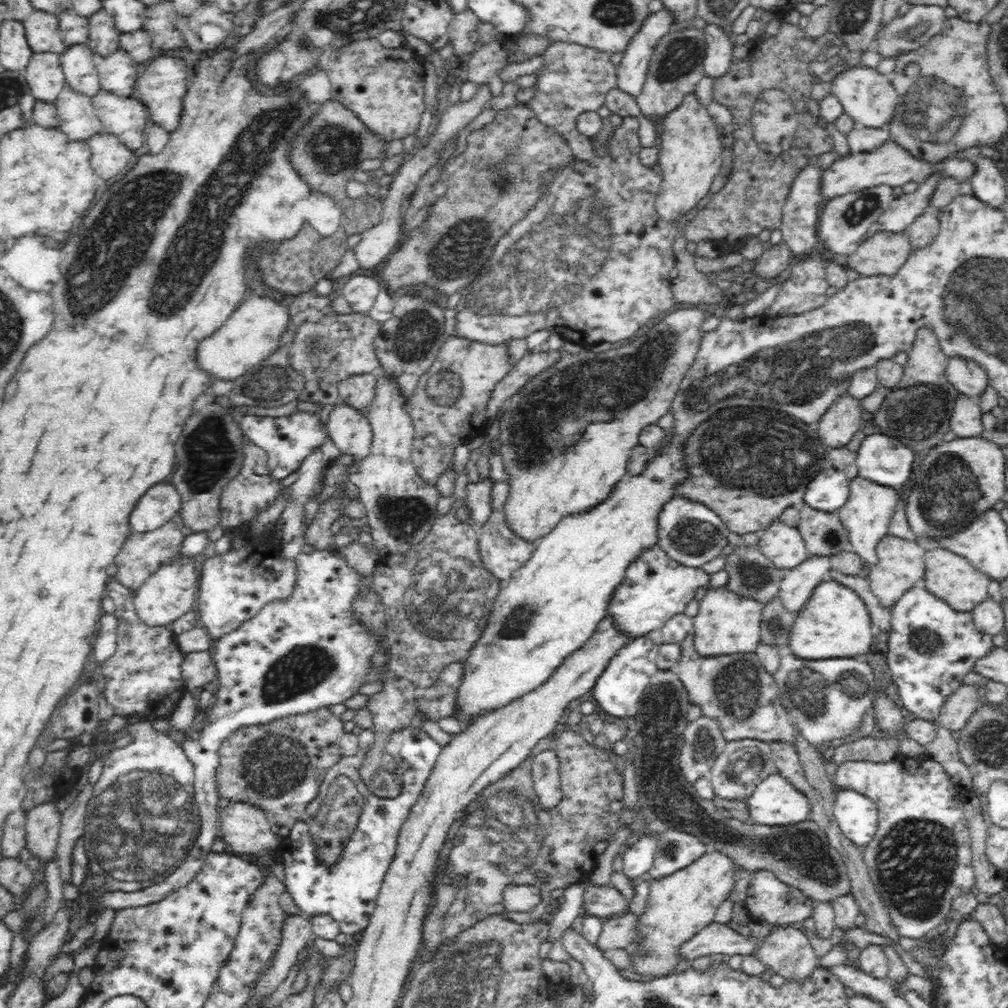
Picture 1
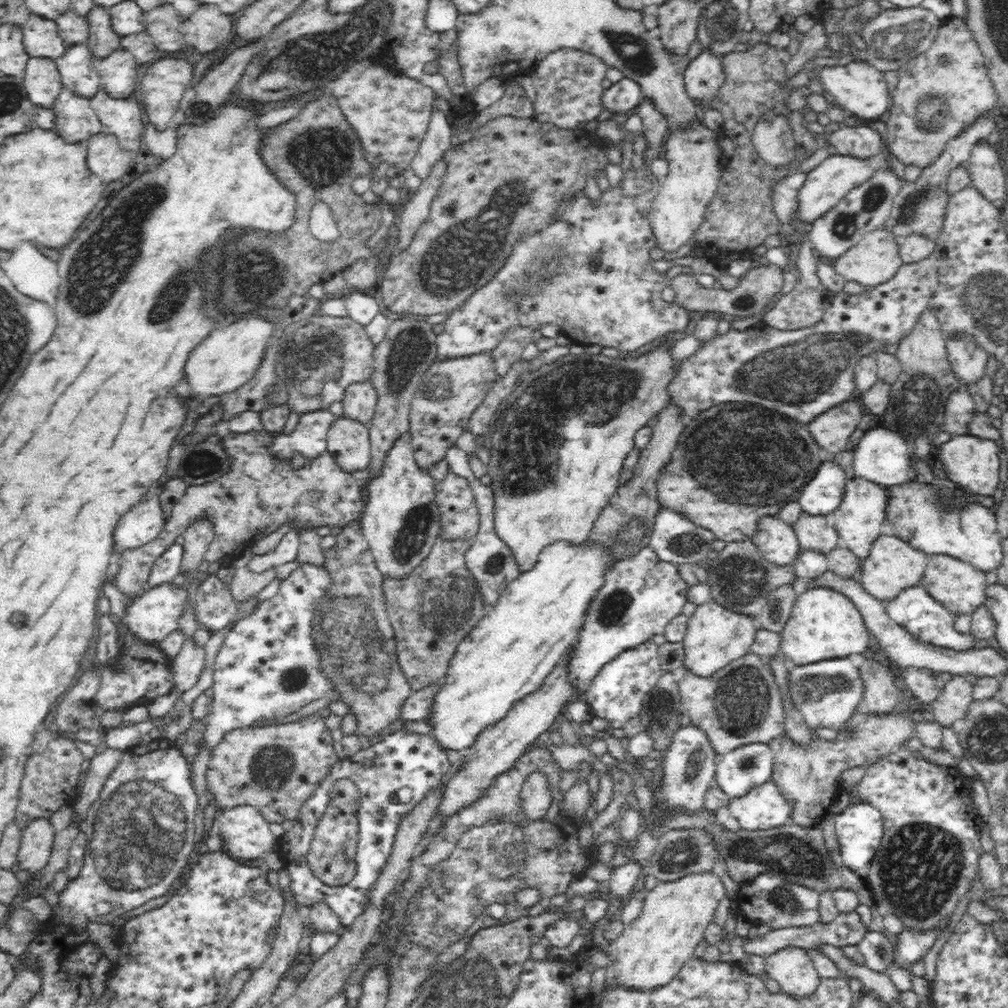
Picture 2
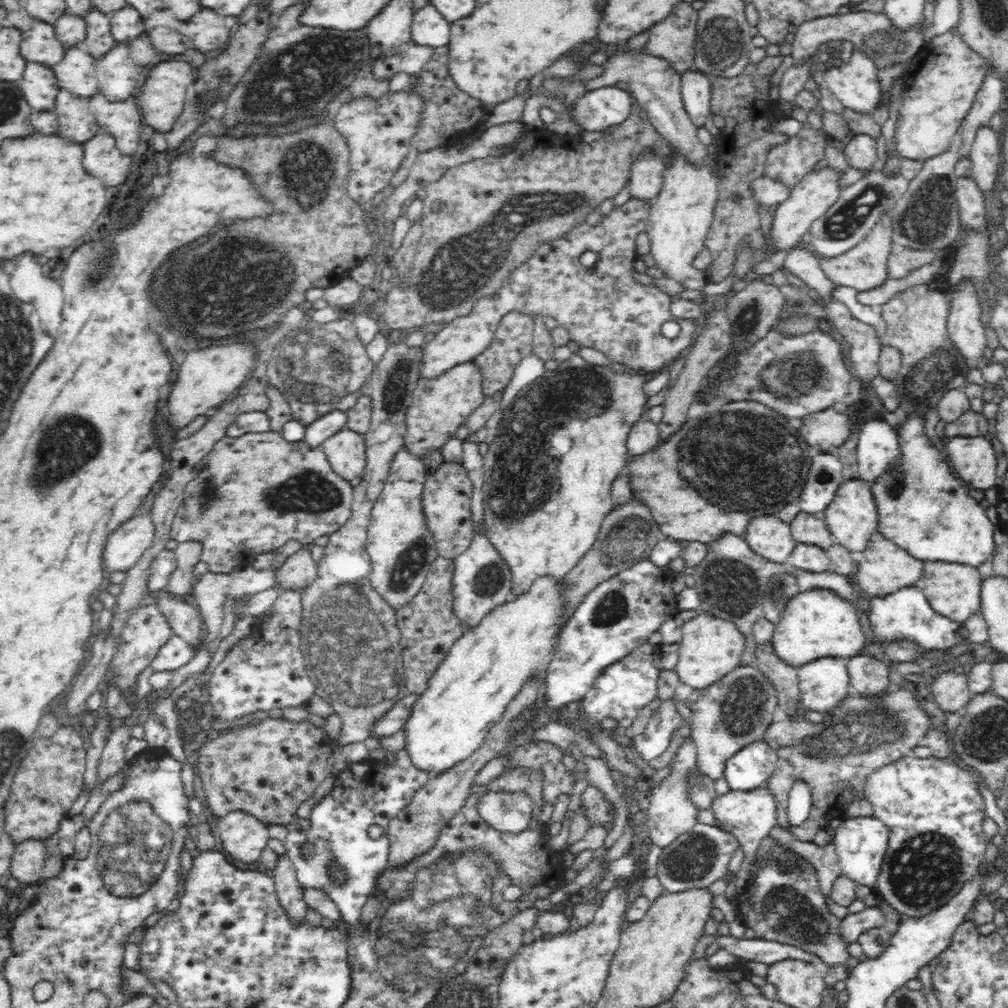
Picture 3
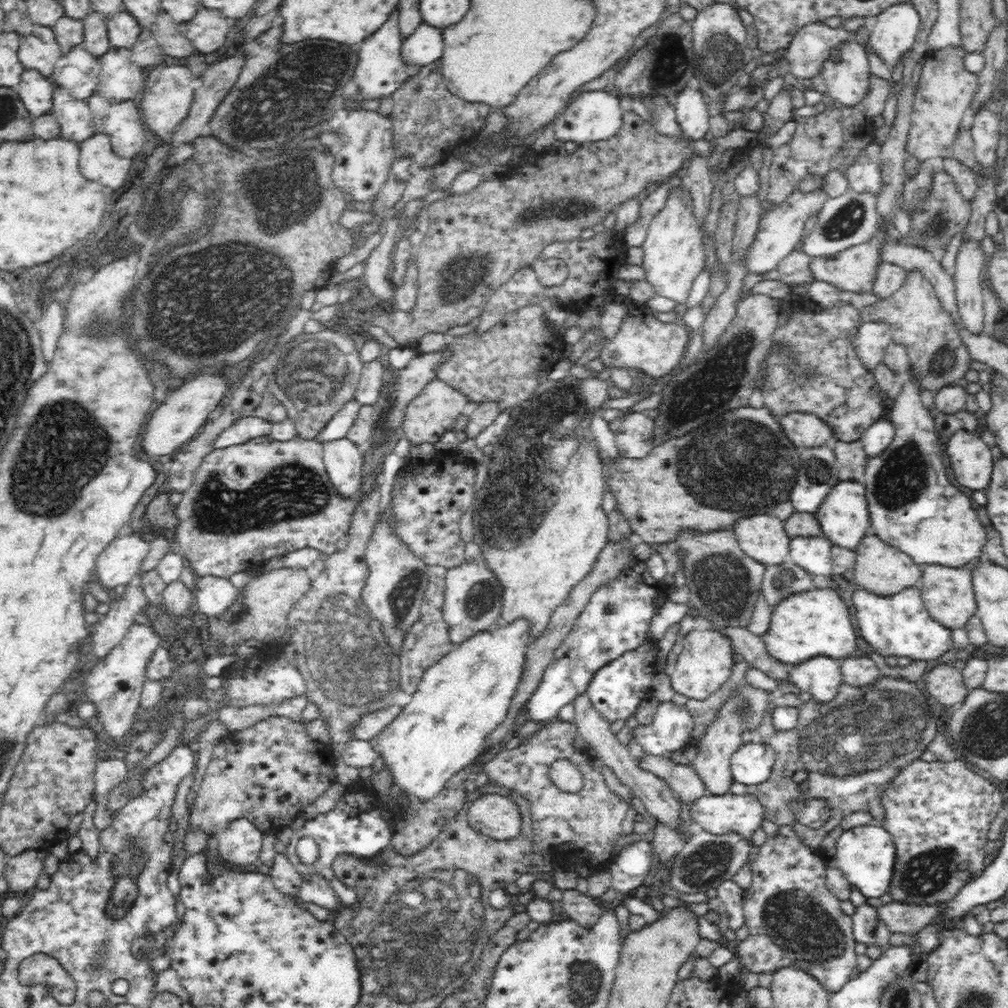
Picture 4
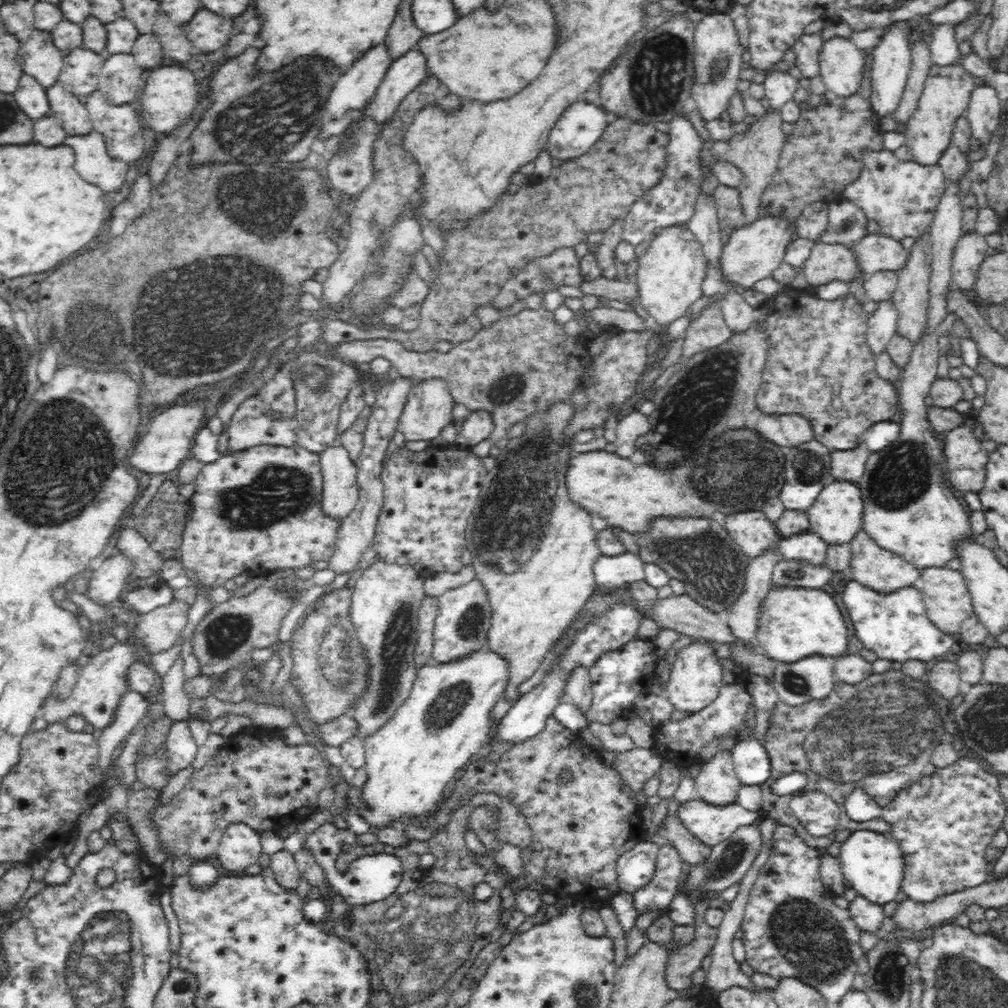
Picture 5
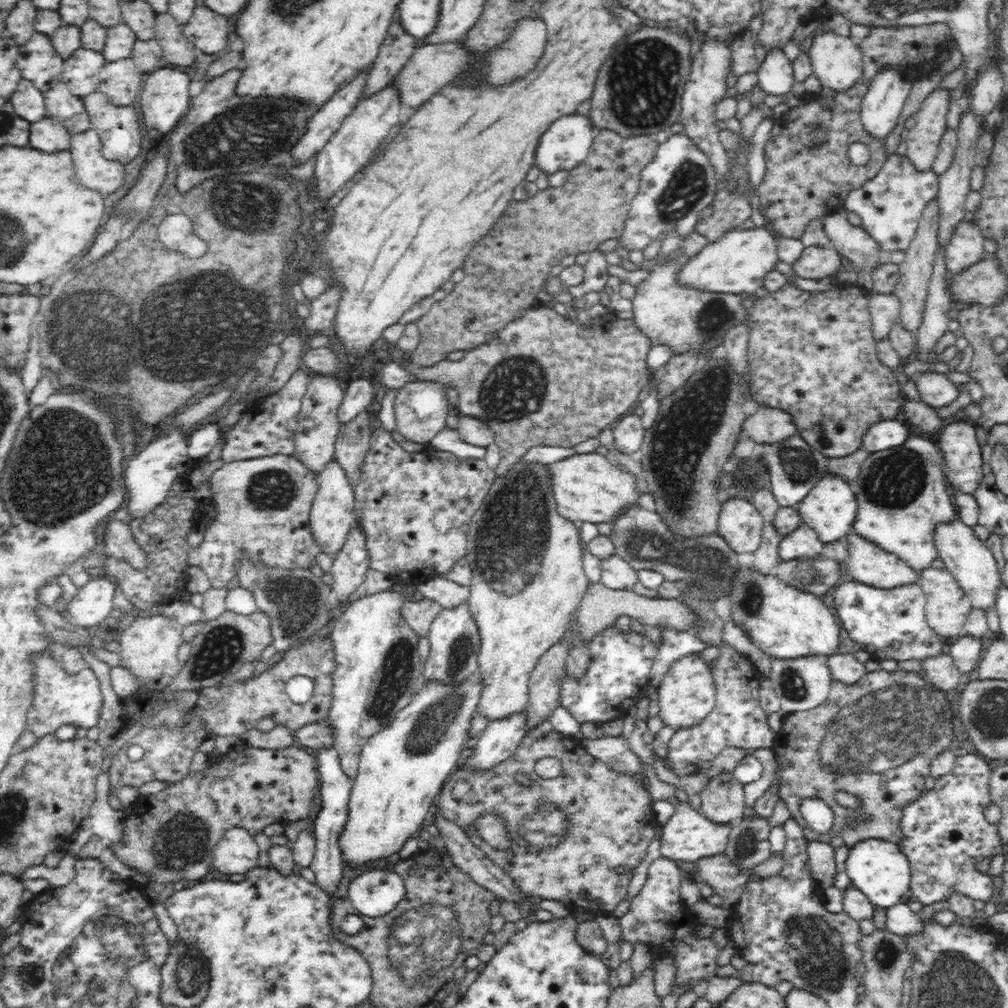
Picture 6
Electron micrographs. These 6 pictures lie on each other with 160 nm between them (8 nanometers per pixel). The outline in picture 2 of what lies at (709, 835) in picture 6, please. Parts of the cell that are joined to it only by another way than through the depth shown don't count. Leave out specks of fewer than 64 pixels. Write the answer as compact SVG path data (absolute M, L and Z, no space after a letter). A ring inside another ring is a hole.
M772 780L727 804L730 814L746 829L771 829L791 823L793 806Z

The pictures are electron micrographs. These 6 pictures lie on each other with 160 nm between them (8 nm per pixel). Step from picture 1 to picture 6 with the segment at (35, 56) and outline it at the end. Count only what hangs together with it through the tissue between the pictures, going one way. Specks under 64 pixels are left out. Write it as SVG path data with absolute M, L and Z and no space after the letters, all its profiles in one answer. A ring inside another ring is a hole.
M20 80L16 92L12 94L12 102L14 102L16 114L30 122L38 122L46 116L44 96L30 81Z

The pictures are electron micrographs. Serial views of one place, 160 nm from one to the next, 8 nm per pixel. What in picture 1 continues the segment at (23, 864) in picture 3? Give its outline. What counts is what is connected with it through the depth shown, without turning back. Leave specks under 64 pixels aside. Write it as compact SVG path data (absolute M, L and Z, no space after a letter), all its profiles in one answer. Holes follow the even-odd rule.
M42 802L28 810L26 815L26 848L41 862L52 860L61 827L56 802Z

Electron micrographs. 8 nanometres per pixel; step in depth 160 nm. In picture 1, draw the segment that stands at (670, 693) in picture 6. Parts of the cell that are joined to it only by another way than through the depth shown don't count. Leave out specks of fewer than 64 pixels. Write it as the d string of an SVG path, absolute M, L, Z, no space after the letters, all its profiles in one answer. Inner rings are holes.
M724 584L707 587L705 596L699 600L699 611L693 617L695 647L698 653L717 654L754 653L760 646L762 610L766 604L757 598L741 595Z

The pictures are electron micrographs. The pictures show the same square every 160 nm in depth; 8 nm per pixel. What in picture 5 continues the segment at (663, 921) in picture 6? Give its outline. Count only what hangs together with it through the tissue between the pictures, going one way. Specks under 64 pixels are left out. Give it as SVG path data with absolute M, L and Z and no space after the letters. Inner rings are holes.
M674 845L659 846L652 880L642 890L632 893L634 906L640 916L650 910L657 910L659 915L666 913L667 906L681 888L680 876L684 865Z

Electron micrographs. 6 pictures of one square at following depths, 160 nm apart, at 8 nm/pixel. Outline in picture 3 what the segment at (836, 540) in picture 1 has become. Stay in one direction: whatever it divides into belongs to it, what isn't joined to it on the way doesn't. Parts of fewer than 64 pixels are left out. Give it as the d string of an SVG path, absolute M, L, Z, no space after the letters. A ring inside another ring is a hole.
M802 511L789 523L794 541L802 544L810 544L828 551L832 545L836 545L836 539L830 532L825 518L803 513Z

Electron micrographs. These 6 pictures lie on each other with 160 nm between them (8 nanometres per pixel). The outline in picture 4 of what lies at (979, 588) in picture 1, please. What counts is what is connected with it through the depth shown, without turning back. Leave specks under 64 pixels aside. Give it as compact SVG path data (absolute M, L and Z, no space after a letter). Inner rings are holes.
M938 564L922 565L921 595L927 611L943 626L950 630L964 629L968 619L977 610L976 597L973 589L973 570L961 567L948 567Z

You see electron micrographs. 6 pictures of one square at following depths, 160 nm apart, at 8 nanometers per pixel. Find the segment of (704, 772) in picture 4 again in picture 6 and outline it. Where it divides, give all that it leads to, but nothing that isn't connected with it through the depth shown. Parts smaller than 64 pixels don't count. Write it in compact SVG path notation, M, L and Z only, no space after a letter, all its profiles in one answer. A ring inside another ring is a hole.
M720 772L700 791L701 811L719 823L734 821L747 813L743 785L730 772Z

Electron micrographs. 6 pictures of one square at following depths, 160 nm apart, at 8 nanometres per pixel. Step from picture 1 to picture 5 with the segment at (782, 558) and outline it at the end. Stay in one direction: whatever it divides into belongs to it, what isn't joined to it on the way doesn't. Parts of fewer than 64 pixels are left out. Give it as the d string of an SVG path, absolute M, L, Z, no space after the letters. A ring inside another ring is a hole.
M762 510L732 513L726 516L725 521L725 530L745 556L754 559L779 551L784 537Z

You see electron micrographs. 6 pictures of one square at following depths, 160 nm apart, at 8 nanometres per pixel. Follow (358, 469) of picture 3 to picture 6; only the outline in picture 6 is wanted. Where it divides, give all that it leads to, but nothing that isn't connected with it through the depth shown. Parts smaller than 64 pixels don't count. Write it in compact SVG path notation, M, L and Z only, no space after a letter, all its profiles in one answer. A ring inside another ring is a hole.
M336 458L330 459L318 473L319 490L311 507L310 523L314 537L326 547L326 554L333 557L342 548L348 530L357 519L355 488L348 481L346 469Z

